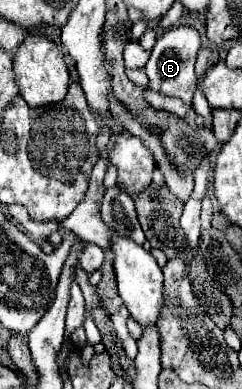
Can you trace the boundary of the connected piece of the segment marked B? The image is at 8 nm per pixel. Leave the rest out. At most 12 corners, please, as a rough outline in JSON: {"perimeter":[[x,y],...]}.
{"perimeter":[[193,26],[167,30],[145,66],[149,90],[191,104],[197,88]]}

